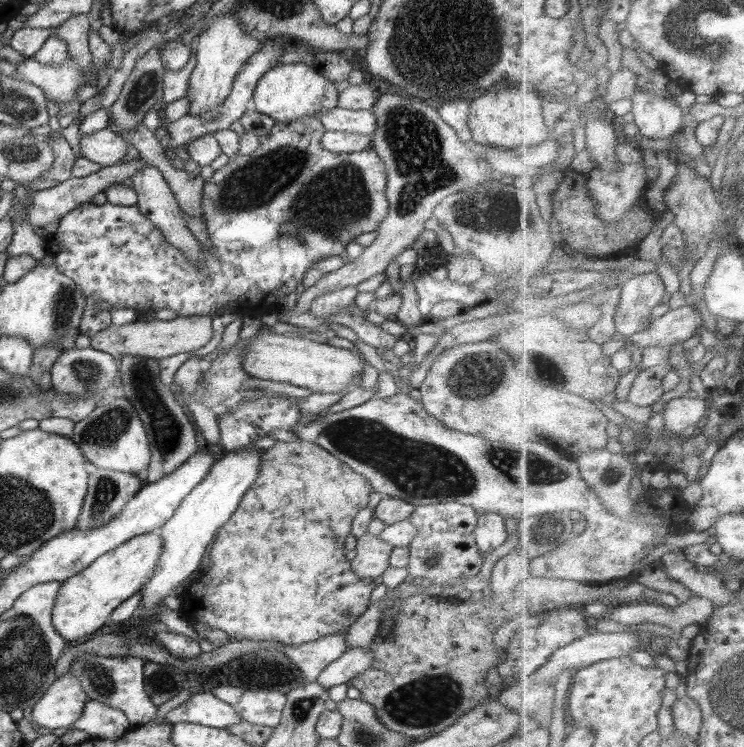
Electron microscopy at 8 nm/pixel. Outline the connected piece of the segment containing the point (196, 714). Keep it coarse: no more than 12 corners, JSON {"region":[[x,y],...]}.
{"region":[[212,692],[192,694],[163,720],[221,729],[243,721]]}

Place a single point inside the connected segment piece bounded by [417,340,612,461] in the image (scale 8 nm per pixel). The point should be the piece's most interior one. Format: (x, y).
(475, 388)

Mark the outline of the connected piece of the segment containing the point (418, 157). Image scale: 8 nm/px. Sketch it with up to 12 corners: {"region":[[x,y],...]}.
{"region":[[380,92],[387,217],[289,310],[385,272],[441,200],[498,177],[436,107]]}

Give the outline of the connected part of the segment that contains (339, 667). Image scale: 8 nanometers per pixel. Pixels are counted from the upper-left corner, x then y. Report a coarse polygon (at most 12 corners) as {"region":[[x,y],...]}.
{"region":[[352,647],[330,663],[317,681],[327,689],[362,674],[370,647]]}

